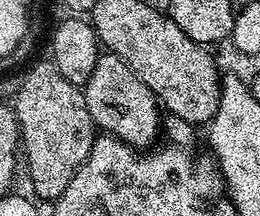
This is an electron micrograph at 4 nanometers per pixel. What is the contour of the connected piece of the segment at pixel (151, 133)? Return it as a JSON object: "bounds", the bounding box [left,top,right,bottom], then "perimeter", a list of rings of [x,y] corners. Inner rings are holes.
{"bounds":[83,52,162,150],"perimeter":[[[102,52],[90,78],[83,85],[86,108],[97,129],[118,137],[138,150],[151,147],[161,131],[162,114],[156,96],[117,55]]]}

